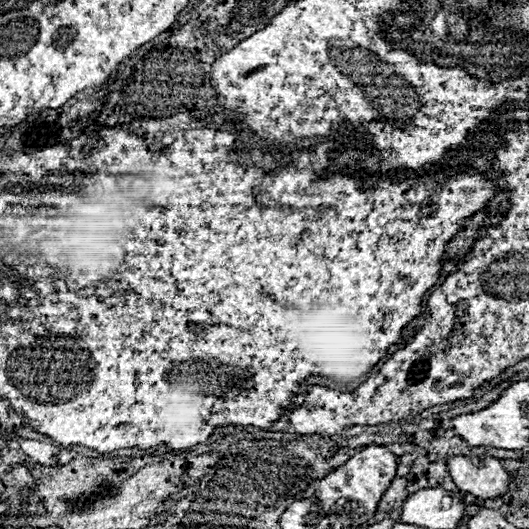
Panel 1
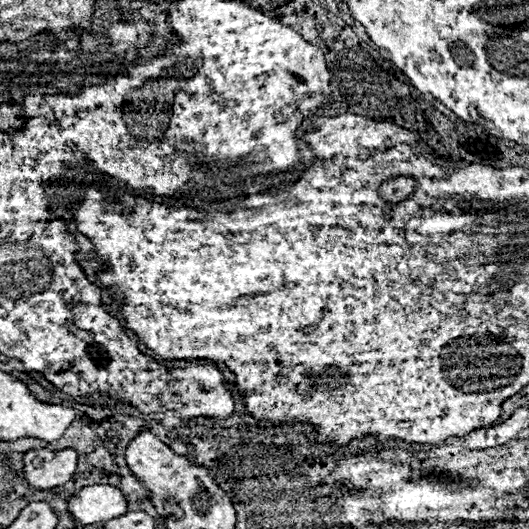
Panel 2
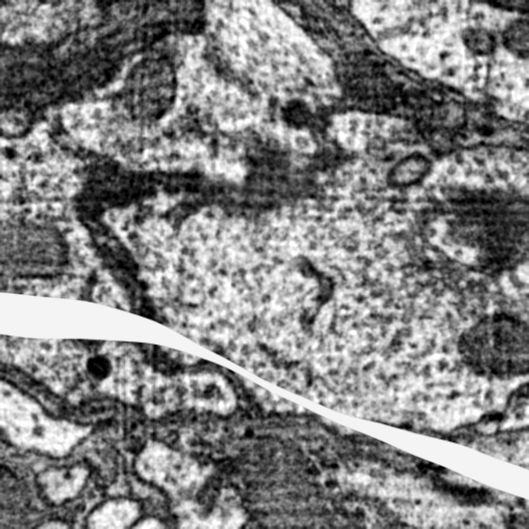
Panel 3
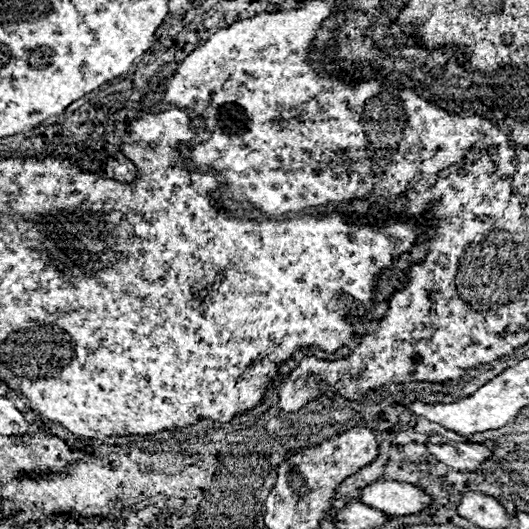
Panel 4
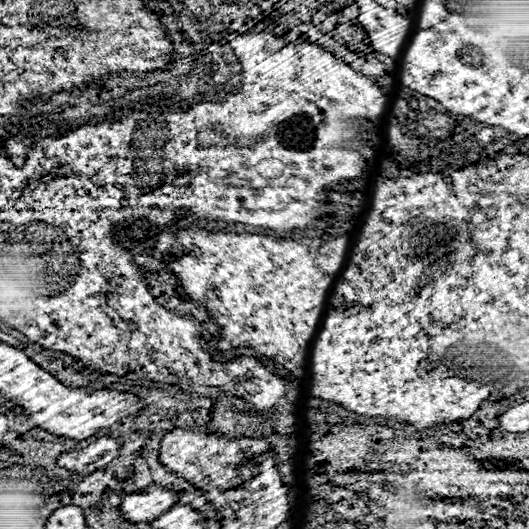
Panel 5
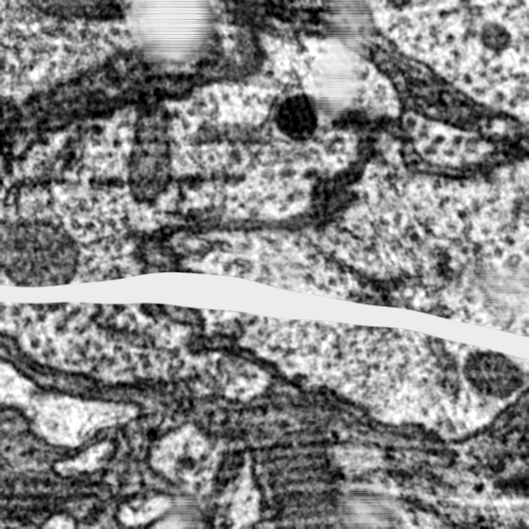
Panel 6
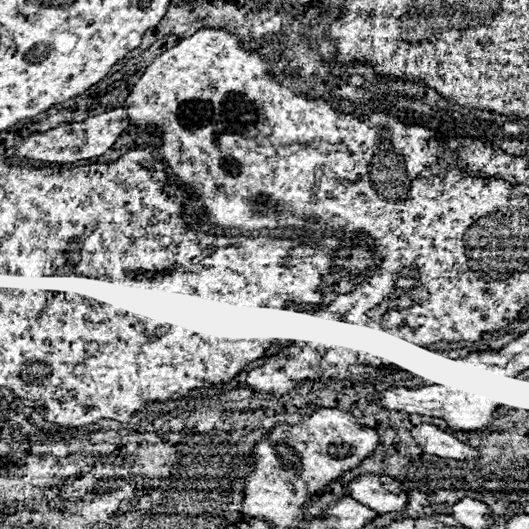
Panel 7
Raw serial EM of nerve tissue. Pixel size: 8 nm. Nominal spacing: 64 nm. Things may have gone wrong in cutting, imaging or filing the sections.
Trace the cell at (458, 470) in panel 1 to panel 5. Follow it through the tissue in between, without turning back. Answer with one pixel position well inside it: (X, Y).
(98, 455)

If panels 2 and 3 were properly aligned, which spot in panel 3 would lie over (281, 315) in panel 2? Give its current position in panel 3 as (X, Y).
(276, 304)

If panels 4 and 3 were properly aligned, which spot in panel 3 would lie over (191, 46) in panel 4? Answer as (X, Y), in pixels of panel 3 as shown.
(330, 44)

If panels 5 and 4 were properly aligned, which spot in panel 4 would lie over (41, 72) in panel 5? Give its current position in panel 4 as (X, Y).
(496, 63)

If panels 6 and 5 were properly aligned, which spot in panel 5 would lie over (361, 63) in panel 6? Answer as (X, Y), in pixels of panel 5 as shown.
(362, 79)

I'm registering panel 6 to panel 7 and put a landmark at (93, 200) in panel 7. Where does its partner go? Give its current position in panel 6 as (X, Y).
(430, 209)

